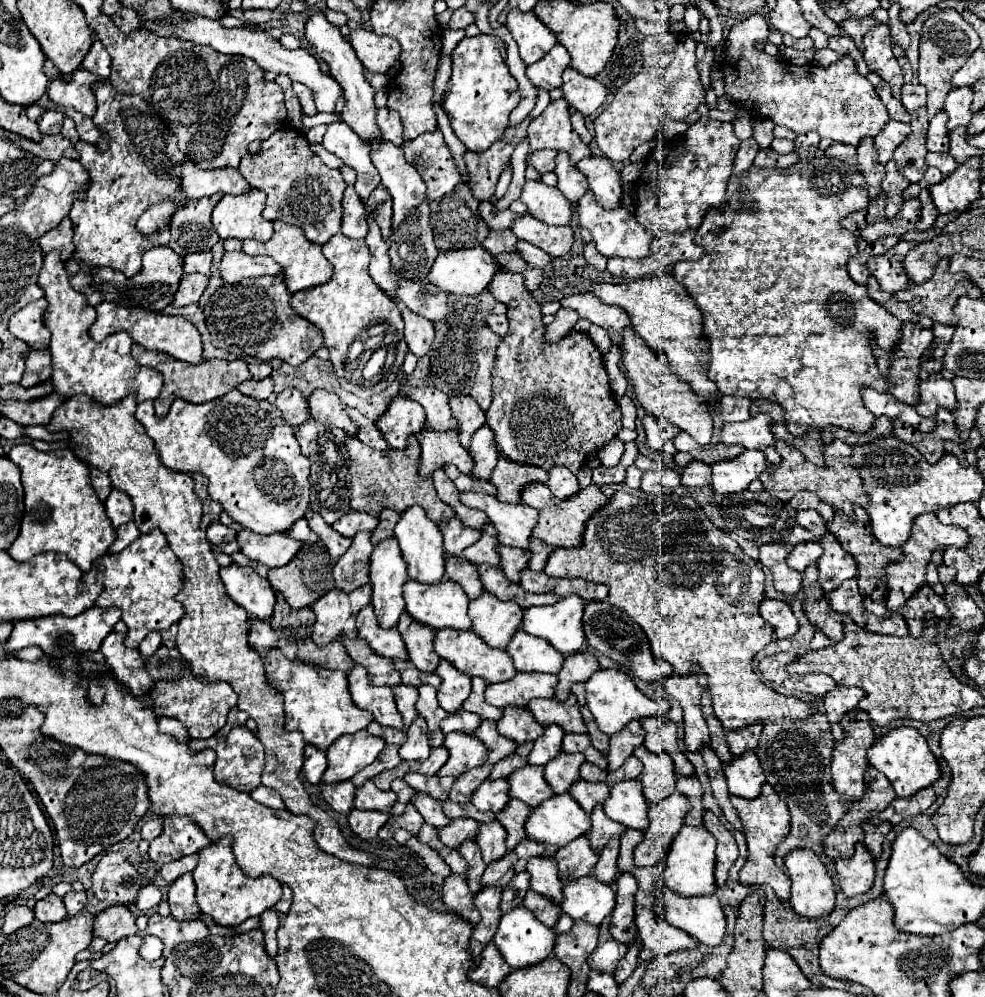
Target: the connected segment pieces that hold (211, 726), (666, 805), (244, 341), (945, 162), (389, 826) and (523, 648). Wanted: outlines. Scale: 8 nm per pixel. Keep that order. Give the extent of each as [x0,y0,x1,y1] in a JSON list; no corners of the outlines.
[[146,645,238,739],[634,793,692,867],[204,277,324,367],[926,153,958,175],[378,803,424,841],[506,631,564,675]]

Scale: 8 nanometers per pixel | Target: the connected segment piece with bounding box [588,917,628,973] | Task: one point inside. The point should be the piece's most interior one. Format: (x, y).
(606, 956)

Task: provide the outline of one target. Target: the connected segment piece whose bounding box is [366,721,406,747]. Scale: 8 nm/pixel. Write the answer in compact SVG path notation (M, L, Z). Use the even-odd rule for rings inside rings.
M372 721L366 729L370 735L374 737L382 737L386 741L386 745L402 745L406 743L406 733L400 731L400 729L388 729L388 727L380 727L376 721Z

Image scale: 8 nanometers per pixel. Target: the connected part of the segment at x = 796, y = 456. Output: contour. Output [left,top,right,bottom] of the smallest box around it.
[760,441,868,519]

